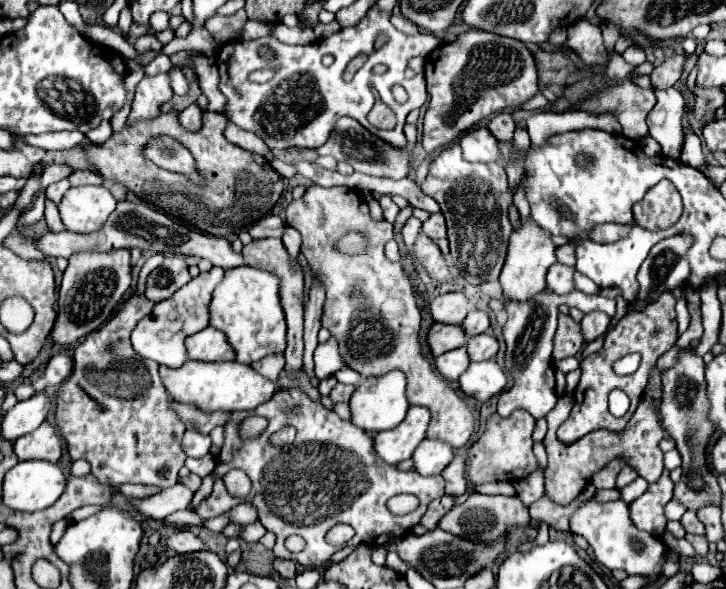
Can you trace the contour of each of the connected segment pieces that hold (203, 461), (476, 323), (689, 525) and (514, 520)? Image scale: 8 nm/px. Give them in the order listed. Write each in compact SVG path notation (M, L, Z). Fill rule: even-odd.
M212 454L202 456L202 458L188 458L188 460L186 460L186 468L188 468L190 472L202 476L202 478L208 476L208 474L212 474L214 466L216 466L216 460L214 460Z
M472 310L466 320L464 320L464 330L466 330L466 336L476 336L476 334L482 334L486 330L490 330L490 316L488 312L484 310Z
M686 512L684 516L682 516L682 526L684 526L684 530L686 532L690 532L690 534L704 534L704 526L700 524L700 520L698 520L698 516L694 514L694 512Z
M472 492L462 504L456 504L442 520L440 528L446 528L452 534L468 536L468 540L490 540L492 536L500 536L500 532L506 532L514 524L528 524L528 508L522 504L518 496L484 496L478 492Z

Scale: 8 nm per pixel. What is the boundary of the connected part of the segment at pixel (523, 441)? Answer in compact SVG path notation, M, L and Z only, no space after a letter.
M524 410L514 412L508 420L494 414L488 420L488 428L486 428L484 436L468 450L468 460L466 460L468 478L474 484L486 484L486 482L498 482L498 480L514 482L514 480L520 480L520 478L526 478L528 474L532 474L538 468L536 456L532 452L534 424L536 424L536 420Z

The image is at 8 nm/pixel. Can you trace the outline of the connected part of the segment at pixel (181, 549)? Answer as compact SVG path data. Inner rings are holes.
M174 530L170 532L166 538L164 538L166 546L178 554L186 554L186 552L194 552L194 550L202 550L204 548L204 542L194 536L192 532L186 532L186 530Z

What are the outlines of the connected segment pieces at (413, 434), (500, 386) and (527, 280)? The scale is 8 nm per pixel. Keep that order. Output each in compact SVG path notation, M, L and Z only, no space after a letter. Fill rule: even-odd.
M410 406L406 418L396 427L396 430L390 430L390 440L386 430L374 436L374 446L378 456L386 464L398 464L402 460L412 458L414 450L426 437L430 420L431 415L427 408Z
M486 360L486 362L472 362L468 370L460 376L460 388L480 400L486 402L496 394L502 394L508 386L508 374L504 368L498 366L496 360Z
M532 216L520 218L520 228L516 228L510 236L510 246L508 246L508 256L506 264L500 274L500 284L502 284L502 296L506 300L528 300L540 290L546 288L546 272L548 268L556 262L556 244L552 242L552 232L542 228L532 220Z

